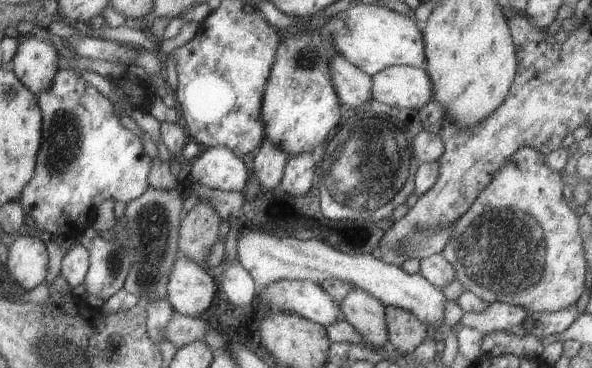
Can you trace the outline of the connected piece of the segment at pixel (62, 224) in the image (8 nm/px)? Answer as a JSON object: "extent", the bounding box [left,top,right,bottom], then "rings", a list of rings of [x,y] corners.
{"extent":[18,69,150,242],"rings":[[[57,69],[51,86],[36,96],[41,112],[41,140],[35,158],[31,180],[23,186],[18,202],[24,215],[35,222],[37,228],[52,238],[71,239],[74,242],[82,233],[90,233],[96,210],[103,200],[127,203],[141,196],[149,187],[150,158],[141,146],[140,138],[119,123],[112,104],[91,83],[83,80],[79,71]]]}

